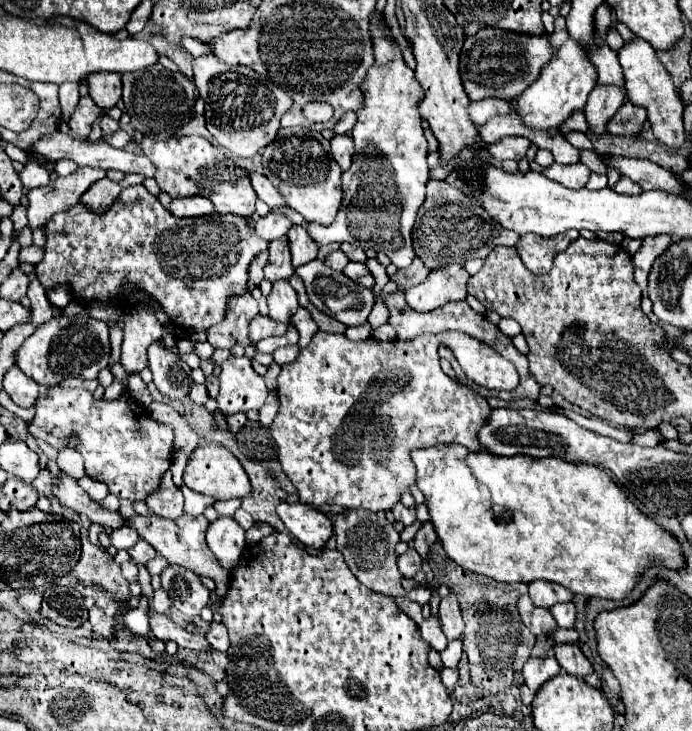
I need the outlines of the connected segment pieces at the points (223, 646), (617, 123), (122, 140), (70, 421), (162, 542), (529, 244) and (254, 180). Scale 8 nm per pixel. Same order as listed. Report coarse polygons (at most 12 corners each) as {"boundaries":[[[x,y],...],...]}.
{"boundaries":[[[211,622],[205,638],[211,648],[225,652],[229,636],[221,622]],[[626,101],[607,124],[612,135],[640,134],[647,112]],[[125,130],[101,138],[115,148],[123,148],[131,136]],[[55,386],[29,432],[131,502],[159,488],[173,428],[117,400]],[[133,516],[127,522],[169,564],[229,590],[205,542],[207,518]],[[525,234],[517,254],[533,274],[545,274],[573,240]],[[251,174],[257,196],[271,208],[289,206],[265,176]]]}

